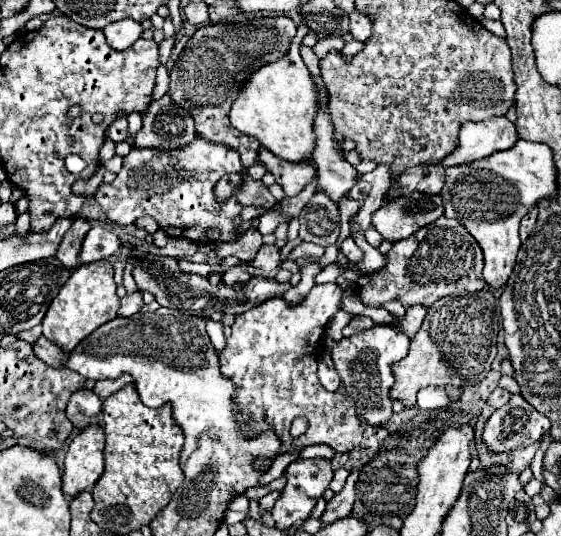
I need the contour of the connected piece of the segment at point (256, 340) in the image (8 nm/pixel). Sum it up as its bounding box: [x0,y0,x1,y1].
[221,284,363,452]

